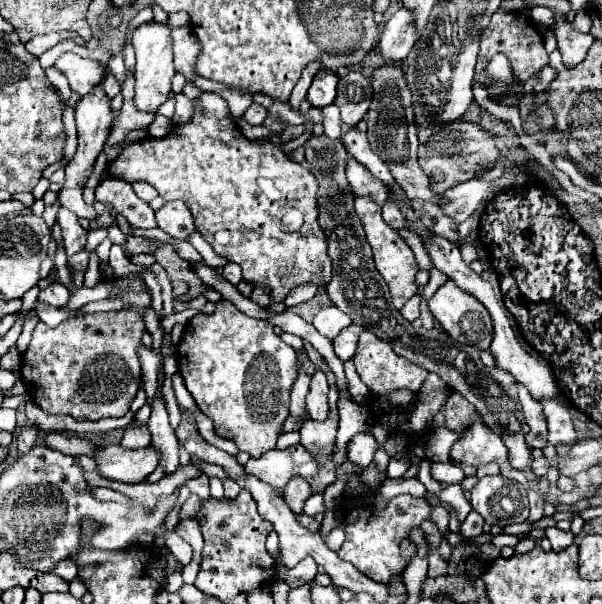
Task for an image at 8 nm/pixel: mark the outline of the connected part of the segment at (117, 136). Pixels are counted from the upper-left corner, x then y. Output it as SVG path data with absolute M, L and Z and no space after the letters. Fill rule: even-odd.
M126 70L126 78L122 84L121 93L123 106L112 123L110 138L106 145L113 146L123 141L128 132L137 129L147 129L157 113L143 113L136 110L133 103L135 79L130 70Z

